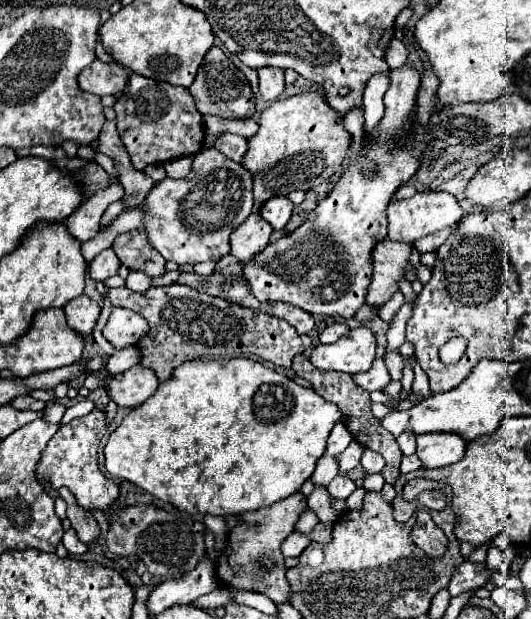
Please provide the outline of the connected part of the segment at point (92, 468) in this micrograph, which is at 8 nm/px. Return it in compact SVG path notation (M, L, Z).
M96 407L92 409L90 415L72 419L68 425L62 427L62 431L58 431L50 439L50 445L46 447L38 463L36 475L46 477L52 489L68 487L82 509L106 511L118 499L118 485L112 479L104 477L102 471L98 469L98 445L106 431L108 427L104 423L104 411Z

